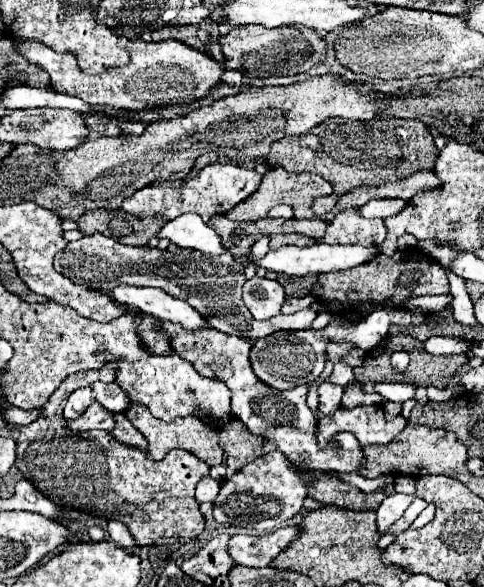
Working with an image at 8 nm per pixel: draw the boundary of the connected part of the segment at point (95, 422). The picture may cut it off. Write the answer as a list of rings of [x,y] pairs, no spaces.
[[[92,402],[88,406],[88,410],[76,418],[76,420],[70,420],[68,426],[72,430],[78,430],[78,432],[84,432],[84,430],[94,430],[94,428],[102,428],[102,430],[112,430],[116,426],[116,420],[114,420],[116,412],[112,410],[106,410],[100,402]]]

